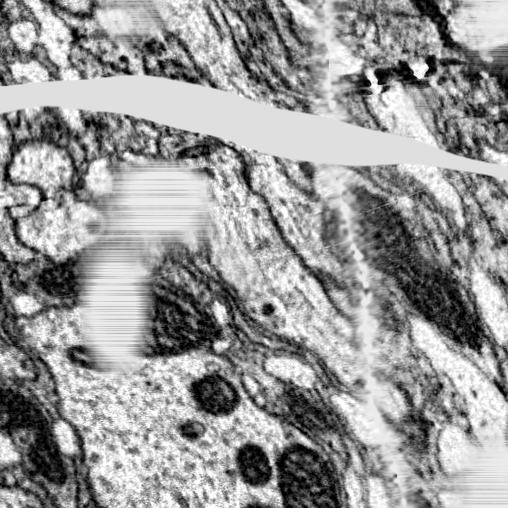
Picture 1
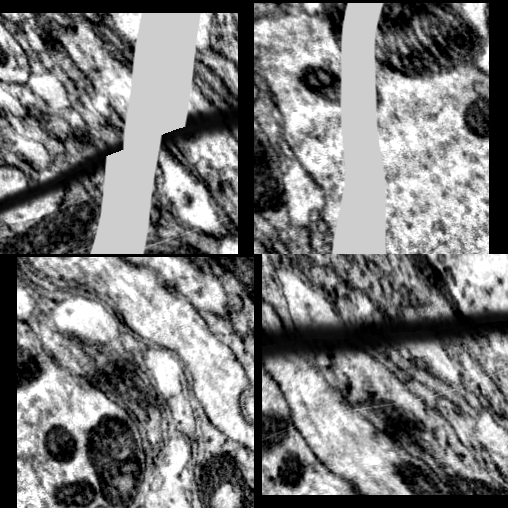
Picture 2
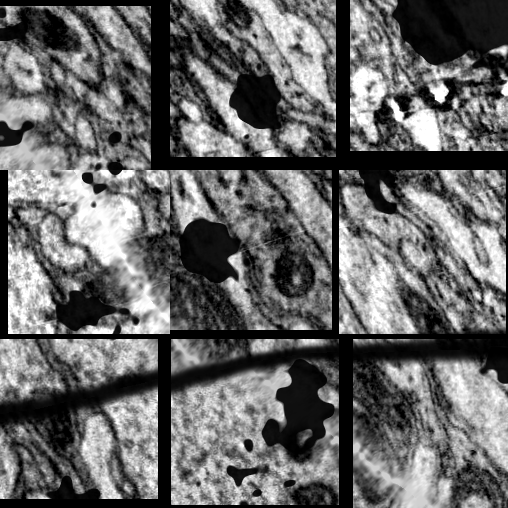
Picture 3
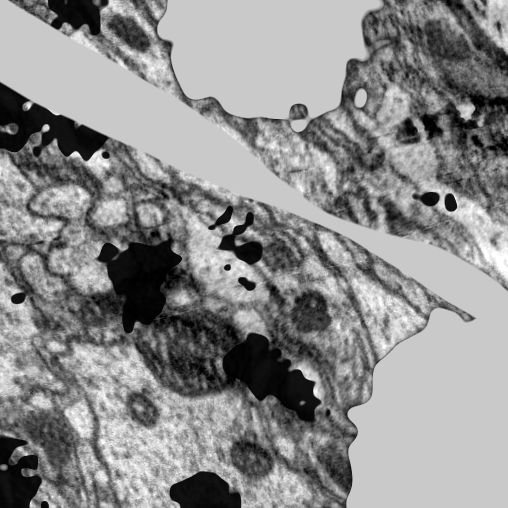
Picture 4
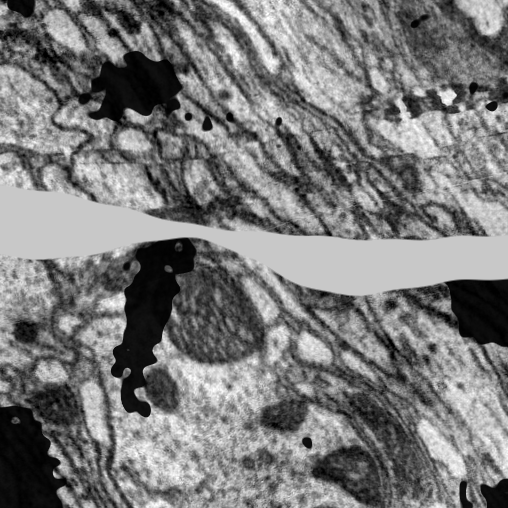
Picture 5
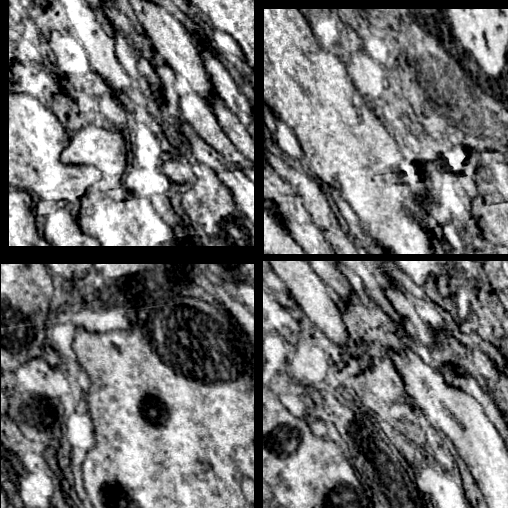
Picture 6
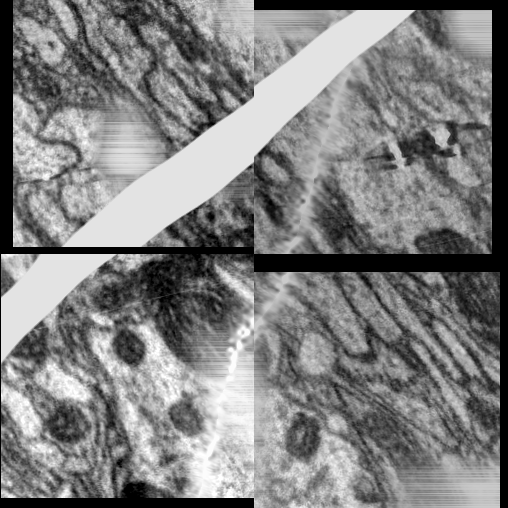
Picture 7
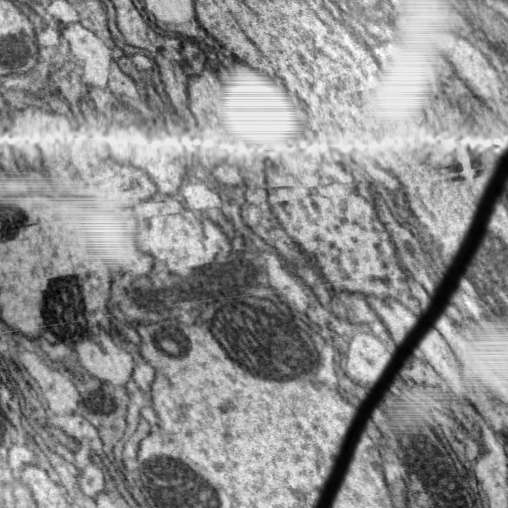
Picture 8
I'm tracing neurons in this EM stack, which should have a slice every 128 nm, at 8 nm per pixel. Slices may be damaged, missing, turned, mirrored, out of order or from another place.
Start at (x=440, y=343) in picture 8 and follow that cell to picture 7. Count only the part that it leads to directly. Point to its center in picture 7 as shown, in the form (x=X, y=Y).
(x=363, y=298)

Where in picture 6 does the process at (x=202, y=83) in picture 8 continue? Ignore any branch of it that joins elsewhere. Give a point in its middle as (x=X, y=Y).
(x=193, y=106)

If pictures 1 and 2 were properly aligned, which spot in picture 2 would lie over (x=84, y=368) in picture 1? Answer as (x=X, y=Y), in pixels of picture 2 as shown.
(x=308, y=92)

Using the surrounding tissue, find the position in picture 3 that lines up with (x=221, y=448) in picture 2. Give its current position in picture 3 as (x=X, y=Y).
(x=468, y=459)

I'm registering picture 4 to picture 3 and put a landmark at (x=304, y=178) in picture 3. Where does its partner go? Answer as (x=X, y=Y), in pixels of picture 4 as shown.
(x=331, y=206)

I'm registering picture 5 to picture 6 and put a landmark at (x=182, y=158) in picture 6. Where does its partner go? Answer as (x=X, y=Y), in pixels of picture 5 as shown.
(x=177, y=123)

